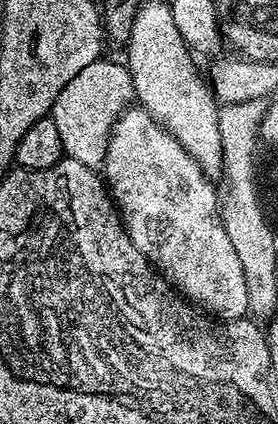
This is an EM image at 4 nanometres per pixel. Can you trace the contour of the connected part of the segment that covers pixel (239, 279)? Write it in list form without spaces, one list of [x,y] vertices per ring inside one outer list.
[[[129,106],[125,108],[124,113],[116,120],[116,125],[112,127],[112,136],[106,146],[104,163],[102,165],[102,176],[106,181],[106,187],[111,195],[112,202],[116,206],[116,211],[120,213],[120,219],[124,222],[124,230],[128,233],[130,242],[148,260],[148,263],[188,301],[189,304],[195,304],[197,308],[203,310],[207,315],[217,320],[243,320],[249,315],[247,294],[246,294],[246,277],[242,272],[242,265],[238,262],[237,251],[234,250],[223,229],[223,223],[220,221],[220,210],[218,207],[218,192],[212,189],[213,181],[204,175],[203,170],[186,154],[184,147],[176,141],[174,137],[156,121],[145,108],[139,106]]]

